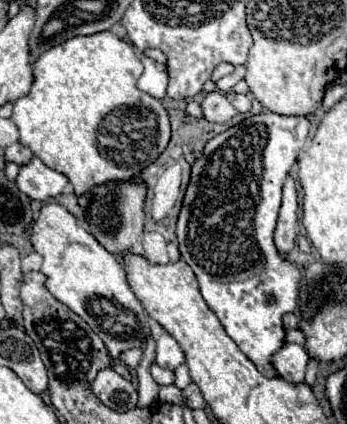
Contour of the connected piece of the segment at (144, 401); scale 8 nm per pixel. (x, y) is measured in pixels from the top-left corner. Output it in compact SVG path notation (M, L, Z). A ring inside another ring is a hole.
M146 339L144 357L136 369L138 373L138 407L150 407L158 399L160 385L150 375L150 363L154 361L154 339Z

